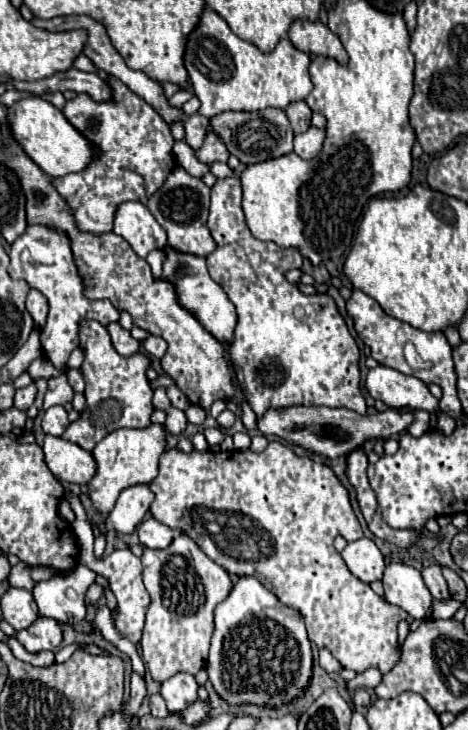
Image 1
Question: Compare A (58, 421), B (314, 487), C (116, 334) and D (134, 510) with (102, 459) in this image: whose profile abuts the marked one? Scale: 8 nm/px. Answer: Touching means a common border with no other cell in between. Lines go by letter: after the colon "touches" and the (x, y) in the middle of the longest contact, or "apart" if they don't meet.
A: apart
B: touches (158, 469)
C: apart
D: touches (124, 489)

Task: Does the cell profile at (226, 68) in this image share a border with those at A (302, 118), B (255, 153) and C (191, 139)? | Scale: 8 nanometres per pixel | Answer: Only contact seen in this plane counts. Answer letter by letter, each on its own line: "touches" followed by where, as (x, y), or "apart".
A: touches (294, 101)
B: touches (247, 111)
C: touches (203, 115)

